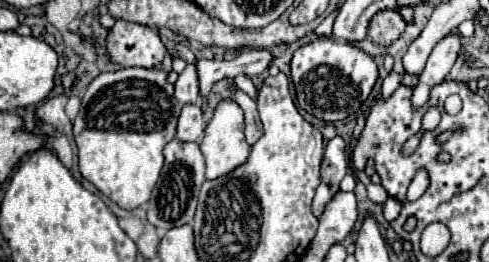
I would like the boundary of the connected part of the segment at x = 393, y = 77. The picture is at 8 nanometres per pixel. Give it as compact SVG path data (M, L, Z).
M393 72L388 74L384 82L382 82L382 100L386 100L386 98L392 96L392 92L400 86L402 77L403 75L398 75Z

